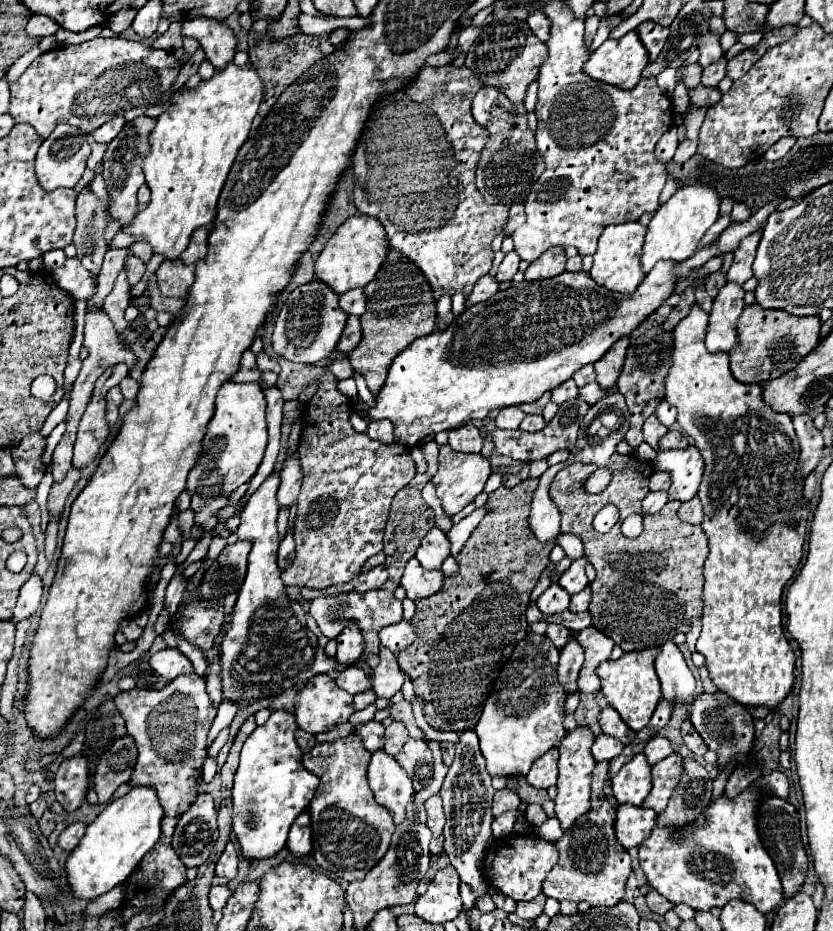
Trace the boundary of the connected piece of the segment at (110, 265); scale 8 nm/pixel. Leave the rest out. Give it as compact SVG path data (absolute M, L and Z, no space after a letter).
M109 249L105 253L103 267L101 267L101 271L97 275L97 293L93 295L93 301L89 303L89 307L103 307L103 299L113 289L113 283L115 283L119 271L123 269L127 255L129 255L127 249Z

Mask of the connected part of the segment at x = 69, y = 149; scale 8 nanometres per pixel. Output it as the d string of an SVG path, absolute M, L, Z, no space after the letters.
M67 135L59 139L47 137L37 151L37 181L47 191L59 187L75 187L85 171L87 157L87 135Z

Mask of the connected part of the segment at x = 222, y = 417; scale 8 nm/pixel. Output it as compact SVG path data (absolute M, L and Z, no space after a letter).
M227 381L217 393L215 415L207 425L207 433L201 443L201 455L187 477L195 523L203 525L205 531L211 531L217 525L217 511L227 505L227 495L239 485L247 483L263 459L267 447L265 405L265 395L259 383Z

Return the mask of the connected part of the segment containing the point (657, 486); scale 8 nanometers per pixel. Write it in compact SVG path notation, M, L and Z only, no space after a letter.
M655 471L655 473L651 475L649 489L651 489L651 491L667 491L667 489L669 489L669 475L665 475L663 471Z

